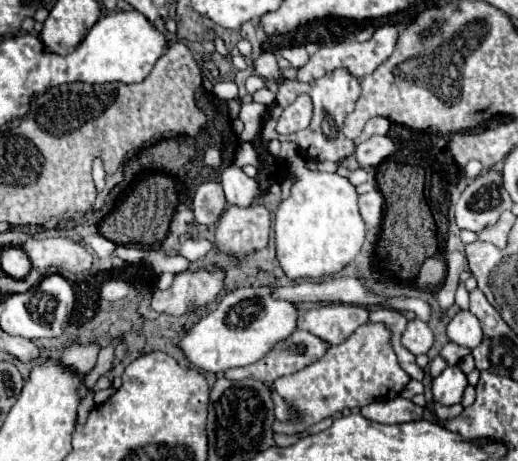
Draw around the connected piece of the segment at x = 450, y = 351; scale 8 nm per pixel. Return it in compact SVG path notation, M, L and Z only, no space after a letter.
M446 343L444 345L444 349L440 351L440 357L448 363L448 365L458 365L458 361L462 359L462 357L466 357L470 353L470 349L466 349L466 347L458 347L456 343Z

